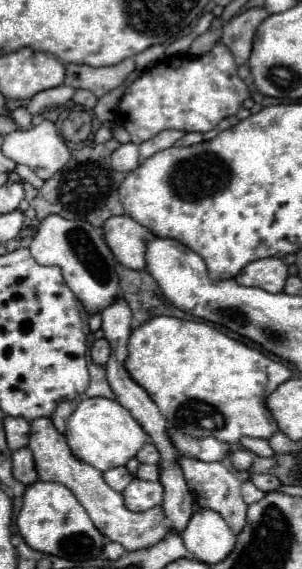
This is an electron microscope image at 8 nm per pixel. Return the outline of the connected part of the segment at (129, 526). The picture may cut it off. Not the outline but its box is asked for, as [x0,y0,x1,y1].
[28,418,168,552]

